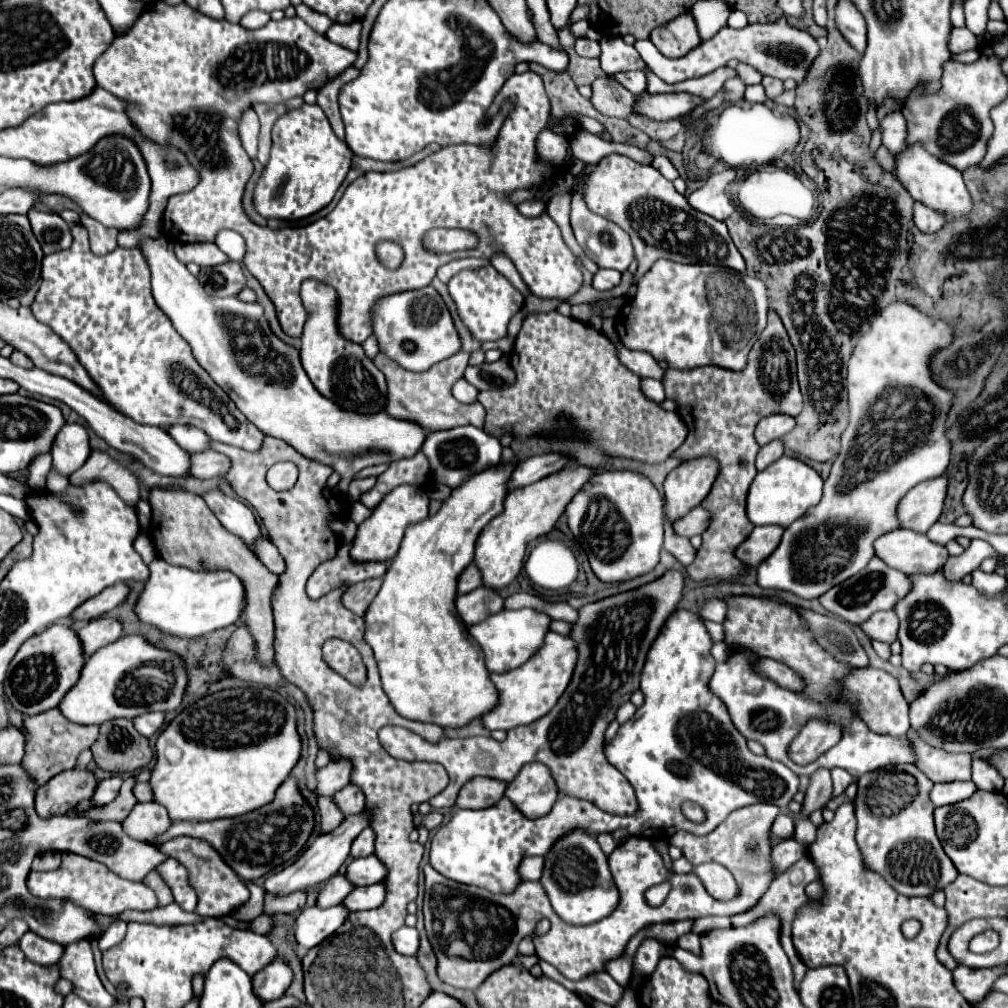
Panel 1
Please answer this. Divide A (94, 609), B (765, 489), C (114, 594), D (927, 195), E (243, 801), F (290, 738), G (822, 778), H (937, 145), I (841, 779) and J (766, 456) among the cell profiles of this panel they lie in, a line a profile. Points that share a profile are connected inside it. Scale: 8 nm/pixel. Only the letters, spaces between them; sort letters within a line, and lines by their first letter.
A C
B
D
E F
G
H
I
J

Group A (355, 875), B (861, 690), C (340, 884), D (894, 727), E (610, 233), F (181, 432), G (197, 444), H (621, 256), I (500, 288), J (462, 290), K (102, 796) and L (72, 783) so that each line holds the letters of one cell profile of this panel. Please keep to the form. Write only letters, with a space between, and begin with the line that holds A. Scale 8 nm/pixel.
A
B D
C
E H
F G
I J
K
L

